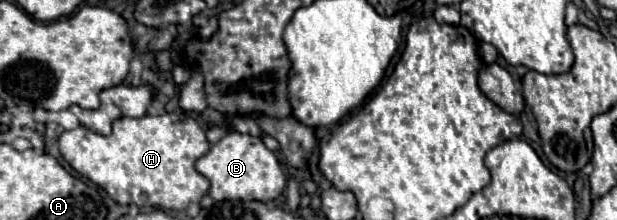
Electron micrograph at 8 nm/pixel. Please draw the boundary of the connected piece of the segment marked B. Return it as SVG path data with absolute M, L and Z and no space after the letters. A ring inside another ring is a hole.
M229 132L225 138L215 142L211 150L197 160L197 170L209 180L209 196L213 200L275 200L287 184L287 178L279 166L279 160L271 150L265 148L261 138Z

